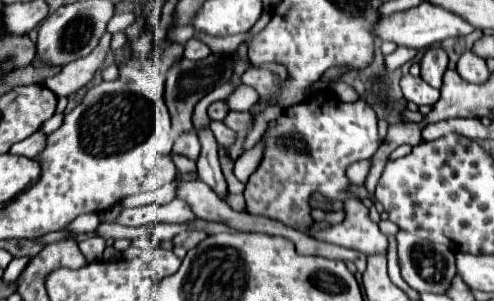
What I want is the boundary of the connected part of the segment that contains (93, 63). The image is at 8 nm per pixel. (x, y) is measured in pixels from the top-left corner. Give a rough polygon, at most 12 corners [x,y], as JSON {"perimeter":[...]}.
{"perimeter":[[111,35],[93,53],[45,79],[57,97],[69,97],[93,79],[103,65]]}

